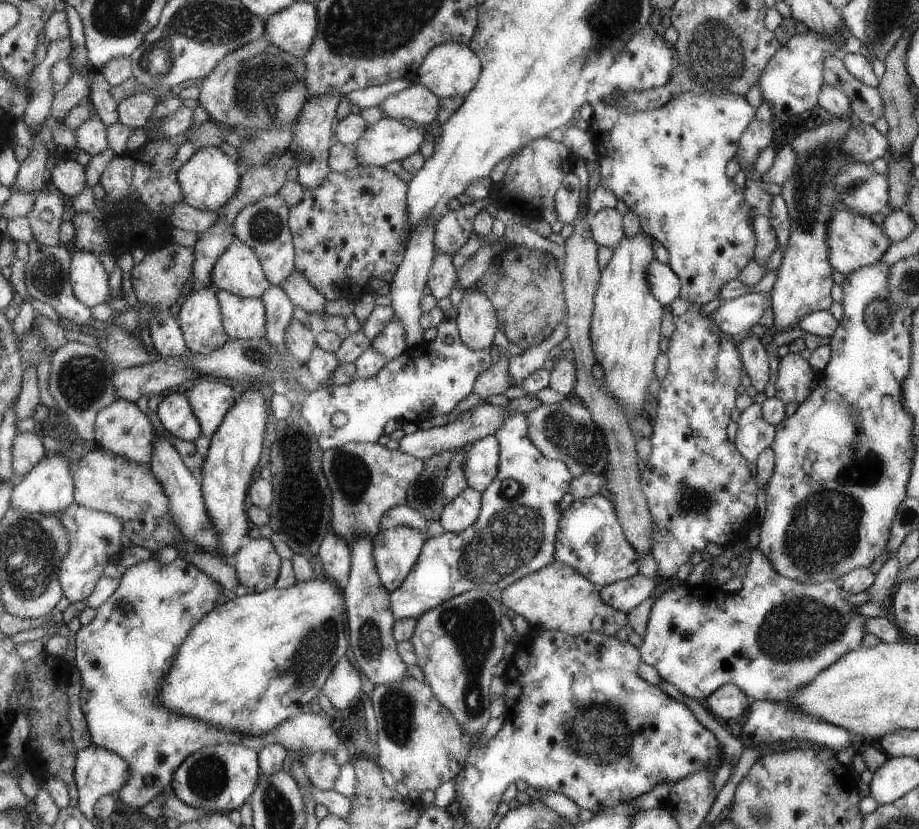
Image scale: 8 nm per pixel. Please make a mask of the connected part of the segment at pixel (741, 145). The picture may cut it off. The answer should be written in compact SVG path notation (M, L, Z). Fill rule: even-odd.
M753 118L748 129L737 140L736 160L740 170L745 174L745 180L761 180L761 174L753 170L753 160L759 150L763 150L771 143L771 121Z

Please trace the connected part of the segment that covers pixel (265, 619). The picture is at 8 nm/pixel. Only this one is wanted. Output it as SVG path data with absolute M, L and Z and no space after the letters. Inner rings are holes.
M327 575L325 577L326 580L313 578L311 582L301 582L293 588L274 587L259 593L248 592L217 606L181 644L160 689L163 706L175 714L253 738L265 736L289 718L302 714L303 706L312 704L313 698L323 692L335 666L349 650L344 590L337 588L335 581ZM287 692L291 703L285 707L281 700Z

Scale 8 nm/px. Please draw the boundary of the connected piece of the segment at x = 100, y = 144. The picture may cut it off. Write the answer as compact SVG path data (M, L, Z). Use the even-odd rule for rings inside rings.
M93 113L76 129L76 146L91 156L97 156L110 148L108 126L97 113Z

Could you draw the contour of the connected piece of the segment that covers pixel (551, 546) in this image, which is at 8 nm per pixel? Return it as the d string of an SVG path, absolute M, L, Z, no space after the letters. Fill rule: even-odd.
M527 412L515 413L505 420L497 432L501 446L499 473L492 486L483 492L483 510L480 518L467 530L459 533L445 532L437 538L427 538L421 557L407 581L391 595L391 610L395 622L405 618L421 618L443 602L468 591L482 591L500 595L519 580L545 566L555 558L556 533L559 526L559 502L571 490L572 474L561 460L544 458L535 448L527 433Z

